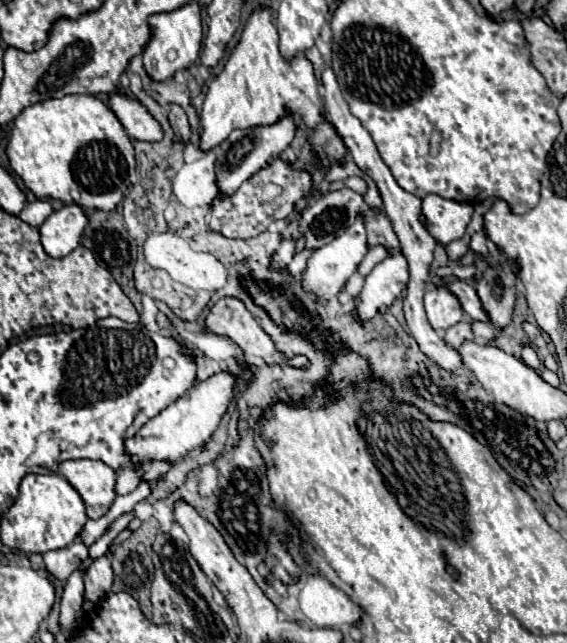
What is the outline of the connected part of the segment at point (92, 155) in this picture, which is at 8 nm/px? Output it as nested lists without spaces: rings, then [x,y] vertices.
[[[65,95],[27,107],[13,121],[5,151],[11,169],[35,197],[53,197],[63,203],[77,203],[83,209],[113,211],[129,189],[127,179],[135,175],[135,151],[129,135],[113,111],[93,95]]]

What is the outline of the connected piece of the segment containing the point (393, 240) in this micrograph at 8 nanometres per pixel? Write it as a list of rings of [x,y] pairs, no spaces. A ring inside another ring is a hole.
[[[369,211],[369,213],[363,213],[365,215],[365,227],[367,227],[367,239],[369,239],[369,245],[387,245],[391,253],[399,253],[399,241],[397,241],[397,235],[393,233],[393,227],[387,219],[385,213],[375,213],[375,211]]]

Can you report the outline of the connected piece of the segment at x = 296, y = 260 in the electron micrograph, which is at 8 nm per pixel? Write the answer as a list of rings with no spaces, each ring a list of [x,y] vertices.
[[[303,249],[303,251],[299,251],[299,253],[293,257],[293,261],[287,265],[289,273],[291,273],[291,275],[303,273],[303,271],[305,271],[305,265],[307,265],[307,259],[309,259],[309,255],[311,255],[311,251],[309,251],[309,249]]]

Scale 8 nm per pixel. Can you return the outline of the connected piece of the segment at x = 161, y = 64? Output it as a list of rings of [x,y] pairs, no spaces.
[[[189,1],[187,5],[169,11],[169,13],[155,13],[147,19],[151,31],[151,39],[145,45],[143,51],[143,65],[145,71],[151,79],[155,81],[165,81],[169,77],[173,77],[179,69],[189,67],[197,57],[199,57],[199,49],[201,49],[201,17],[199,17],[201,7],[197,5],[197,1]]]

